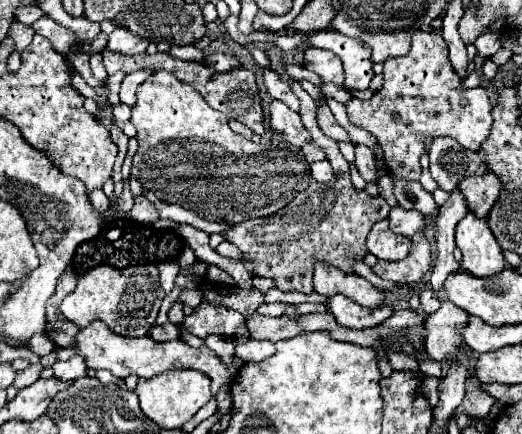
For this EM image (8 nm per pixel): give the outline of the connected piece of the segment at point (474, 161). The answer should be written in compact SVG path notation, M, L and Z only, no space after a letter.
M434 138L430 146L430 174L442 190L452 192L464 176L484 174L486 170L478 152L464 150L454 138Z

